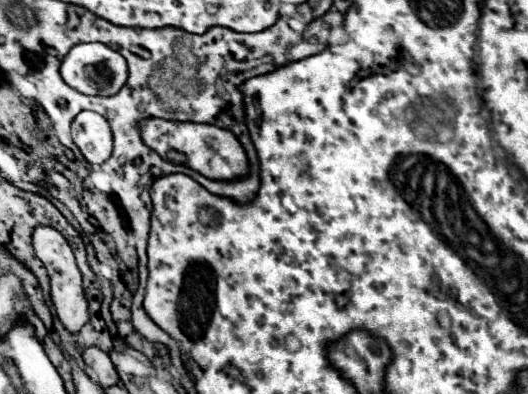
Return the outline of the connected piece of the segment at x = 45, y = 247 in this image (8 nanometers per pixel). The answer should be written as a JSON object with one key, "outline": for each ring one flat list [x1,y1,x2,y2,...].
{"outline":[[47,226,35,228,35,232,33,232,33,246,35,246,37,258,43,262,45,270,49,274,49,280,51,280,51,300,53,300,53,306,57,310,59,320,63,322,63,326,71,334,77,334,83,328,83,324,89,320,89,312,87,312,85,292,83,292,83,286,81,286,81,272,79,272,79,268,75,264,73,250,71,250,67,240,57,230,47,228]]}

